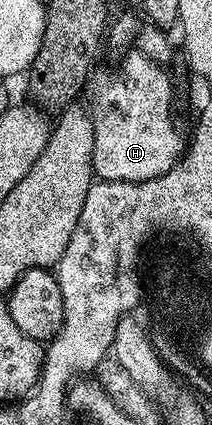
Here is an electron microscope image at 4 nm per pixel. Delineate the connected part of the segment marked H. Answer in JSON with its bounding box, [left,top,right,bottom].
[90,51,185,181]

